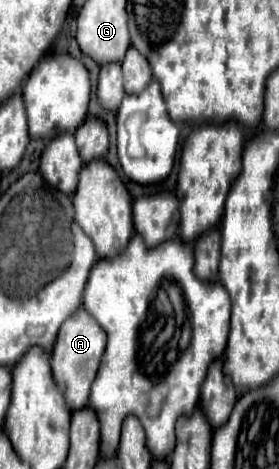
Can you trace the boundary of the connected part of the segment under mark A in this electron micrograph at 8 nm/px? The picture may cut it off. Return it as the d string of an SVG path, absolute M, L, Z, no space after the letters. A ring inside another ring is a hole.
M85 307L77 309L77 313L73 313L73 317L69 317L65 325L61 325L61 333L57 335L57 345L53 347L51 353L51 367L57 385L65 393L65 401L73 411L85 407L89 401L89 389L97 375L99 361L105 353L105 341L107 341L105 331L101 329L101 325L97 325L97 321L93 321L93 317L89 317Z

